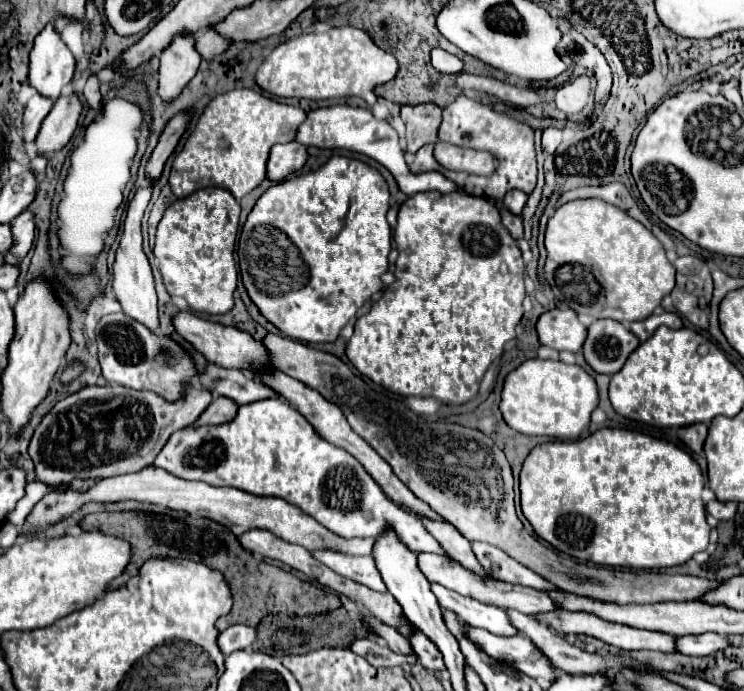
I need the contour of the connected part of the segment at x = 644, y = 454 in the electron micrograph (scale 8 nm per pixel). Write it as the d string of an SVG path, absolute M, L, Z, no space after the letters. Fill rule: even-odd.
M601 428L593 432L591 436L583 440L573 440L573 442L545 442L535 446L529 456L525 458L525 464L519 474L519 490L521 490L521 510L525 518L531 522L533 530L537 536L547 540L551 546L555 546L559 552L565 552L573 558L587 560L593 564L601 566L619 566L619 568L635 568L635 570L651 570L651 568L667 568L667 566L677 566L687 562L695 552L701 552L709 544L709 524L705 520L705 506L701 500L701 490L705 486L703 474L699 464L681 448L655 440L647 434L631 432L631 430L619 430L619 428Z

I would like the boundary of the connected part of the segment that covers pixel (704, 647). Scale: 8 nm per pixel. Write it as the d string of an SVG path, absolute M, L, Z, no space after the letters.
M707 632L701 636L677 636L677 652L685 656L707 656L721 648L727 648L725 636Z

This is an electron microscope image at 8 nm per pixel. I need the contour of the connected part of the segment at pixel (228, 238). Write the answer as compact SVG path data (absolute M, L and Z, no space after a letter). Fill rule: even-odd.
M203 188L193 192L187 198L173 202L159 226L153 254L159 260L159 270L163 274L165 288L171 296L181 296L191 310L205 314L225 314L233 308L233 292L237 286L237 268L235 268L235 238L239 228L239 202L225 188Z

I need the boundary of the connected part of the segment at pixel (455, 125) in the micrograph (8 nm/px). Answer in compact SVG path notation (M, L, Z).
M459 96L453 104L443 108L439 140L461 146L461 148L491 152L499 164L491 176L477 176L477 174L469 174L469 172L447 170L433 156L435 144L425 144L415 154L415 162L411 164L413 172L437 170L443 176L447 176L449 180L453 180L461 192L471 194L471 196L481 196L481 198L503 198L509 190L521 190L525 194L533 192L535 182L537 182L537 164L535 164L535 148L533 148L533 130L529 126L525 126L501 112L495 112L493 108L483 106L475 100Z

